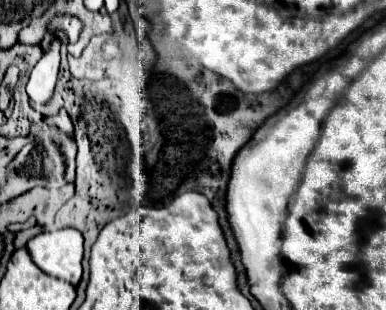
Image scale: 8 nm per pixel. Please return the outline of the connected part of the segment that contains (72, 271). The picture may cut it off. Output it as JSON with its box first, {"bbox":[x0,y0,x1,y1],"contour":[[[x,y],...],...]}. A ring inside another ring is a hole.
{"bbox":[26,228,84,286],"contour":[[[64,228],[34,236],[26,250],[30,250],[32,260],[44,274],[76,286],[82,278],[82,244],[84,240],[78,230]]]}

